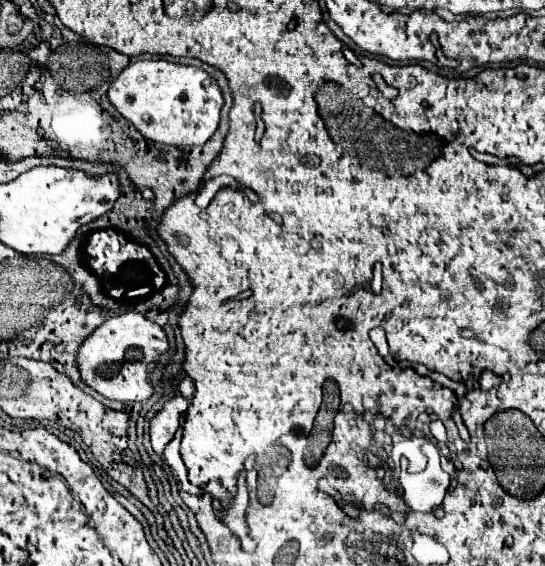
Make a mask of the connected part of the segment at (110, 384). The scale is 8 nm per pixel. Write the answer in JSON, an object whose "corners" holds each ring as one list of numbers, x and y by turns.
{"corners":[[129,311,119,317,107,319,97,327,87,341,79,347,77,363,81,377,87,385,97,389,101,395,117,401,147,401,155,391,149,381,149,365,169,351,169,339,157,323,147,319,143,313]]}

